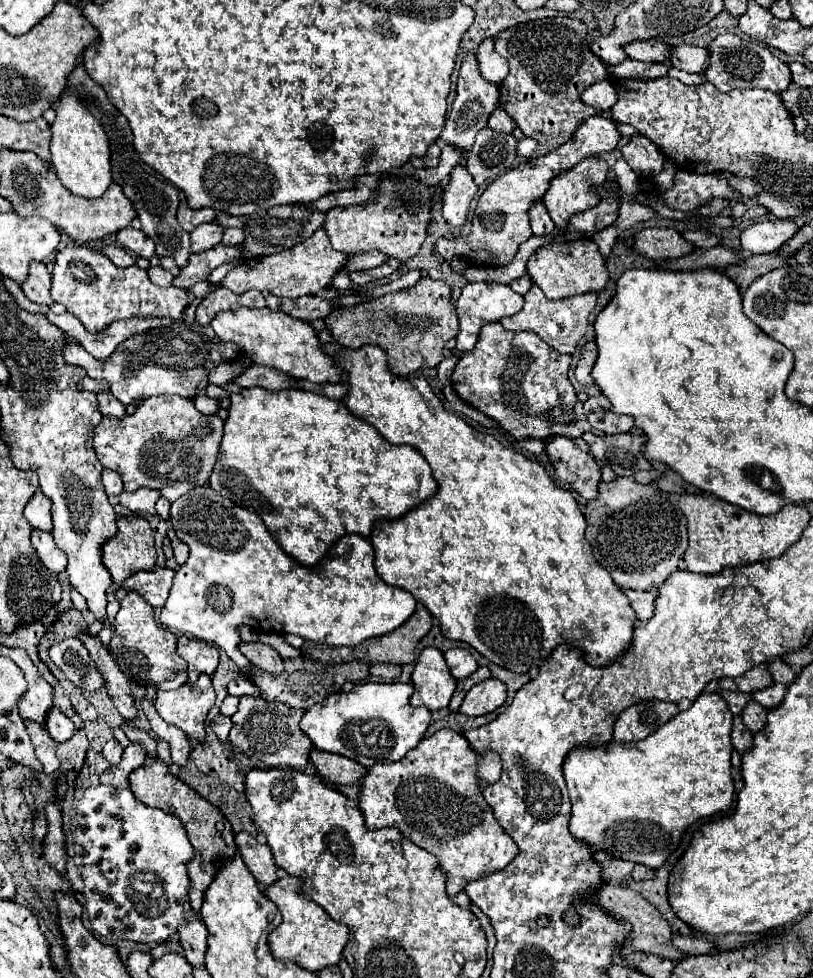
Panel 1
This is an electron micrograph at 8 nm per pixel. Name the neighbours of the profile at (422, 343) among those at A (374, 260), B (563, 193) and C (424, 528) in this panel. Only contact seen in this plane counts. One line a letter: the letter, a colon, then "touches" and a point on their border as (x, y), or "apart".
A: apart
B: apart
C: touches (387, 360)

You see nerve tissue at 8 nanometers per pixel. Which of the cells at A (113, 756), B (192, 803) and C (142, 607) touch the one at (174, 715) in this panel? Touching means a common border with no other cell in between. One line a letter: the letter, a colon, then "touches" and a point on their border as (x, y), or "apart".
A: apart
B: apart
C: touches (173, 689)

